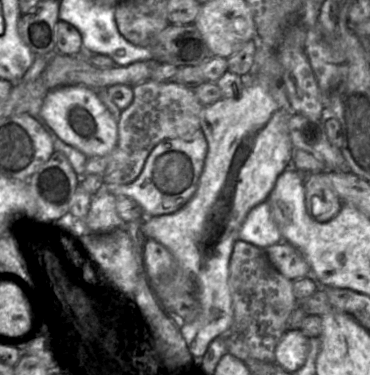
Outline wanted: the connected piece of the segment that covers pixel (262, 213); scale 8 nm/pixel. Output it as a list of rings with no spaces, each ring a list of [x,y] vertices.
[[[267,201],[255,206],[248,213],[240,228],[239,240],[262,249],[283,241],[277,225],[271,217]]]

